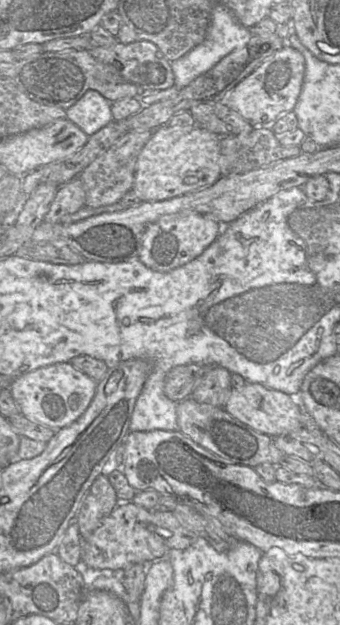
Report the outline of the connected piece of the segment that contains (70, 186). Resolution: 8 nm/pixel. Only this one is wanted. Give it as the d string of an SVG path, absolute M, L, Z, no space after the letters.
M78 177L59 186L57 193L44 217L44 222L58 223L60 219L73 214L85 206L85 191Z

